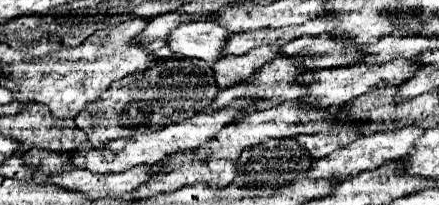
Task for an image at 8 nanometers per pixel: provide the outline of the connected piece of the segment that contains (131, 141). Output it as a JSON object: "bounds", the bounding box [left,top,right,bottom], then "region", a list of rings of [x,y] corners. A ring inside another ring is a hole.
{"bounds":[72,99,262,173],"region":[[[236,99],[234,105],[230,107],[222,107],[222,111],[210,111],[210,113],[198,113],[182,123],[170,123],[170,127],[160,127],[158,131],[150,131],[150,133],[136,133],[132,131],[128,137],[110,141],[104,147],[84,147],[84,149],[76,149],[72,153],[72,163],[80,169],[90,169],[94,173],[114,173],[114,171],[126,171],[134,165],[142,165],[142,163],[160,163],[166,157],[180,153],[180,151],[188,151],[194,147],[200,147],[202,143],[210,141],[222,127],[226,127],[228,123],[232,123],[234,119],[248,115],[250,111],[258,109],[262,99]]]}

